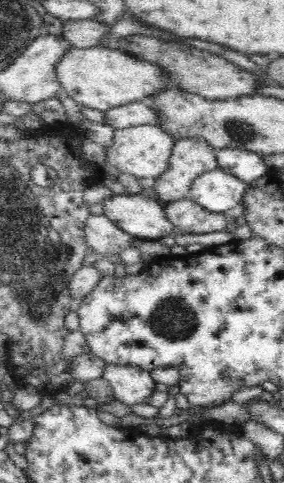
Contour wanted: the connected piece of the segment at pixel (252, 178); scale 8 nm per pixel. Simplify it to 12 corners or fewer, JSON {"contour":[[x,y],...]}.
{"contour":[[215,151],[217,168],[249,186],[267,171],[262,154]]}

